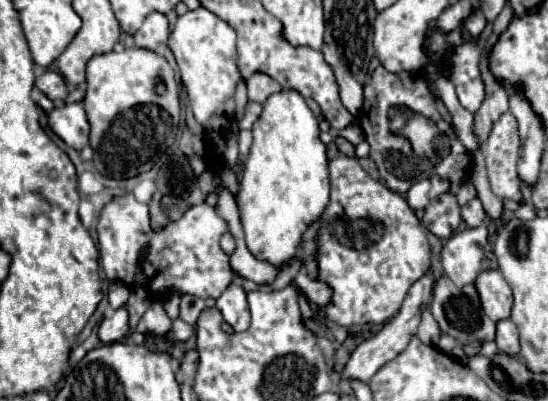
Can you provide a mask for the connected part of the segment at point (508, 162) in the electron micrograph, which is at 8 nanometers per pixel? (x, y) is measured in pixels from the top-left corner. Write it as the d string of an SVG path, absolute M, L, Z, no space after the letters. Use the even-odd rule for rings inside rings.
M503 113L491 135L485 141L485 163L491 181L491 189L501 199L521 199L517 159L519 159L519 135L517 119L511 113Z

